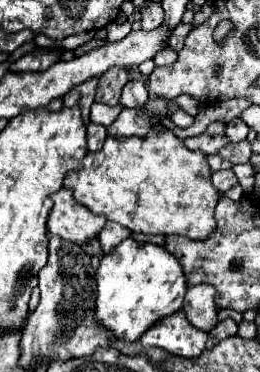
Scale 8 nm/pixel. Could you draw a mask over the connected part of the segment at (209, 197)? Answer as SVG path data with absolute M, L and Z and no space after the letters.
M153 123L153 125L151 125L151 131L147 133L145 139L141 139L141 137L125 137L125 139L107 137L105 143L103 143L103 147L101 147L99 151L87 153L87 157L85 157L85 161L83 161L83 167L81 167L79 171L71 171L71 173L65 175L63 187L67 187L67 189L73 191L73 197L75 197L75 201L77 201L79 205L85 205L89 211L93 211L93 213L97 213L97 215L105 215L109 221L115 221L115 223L127 227L127 229L133 231L133 233L145 233L145 235L187 235L189 239L205 239L205 237L215 229L213 211L215 211L215 205L217 205L217 201L219 201L219 191L213 189L209 177L211 177L211 169L209 169L209 165L207 165L203 153L189 151L189 149L183 145L183 141L181 141L179 137L175 137L169 129L165 129L165 127L159 125L159 123Z

